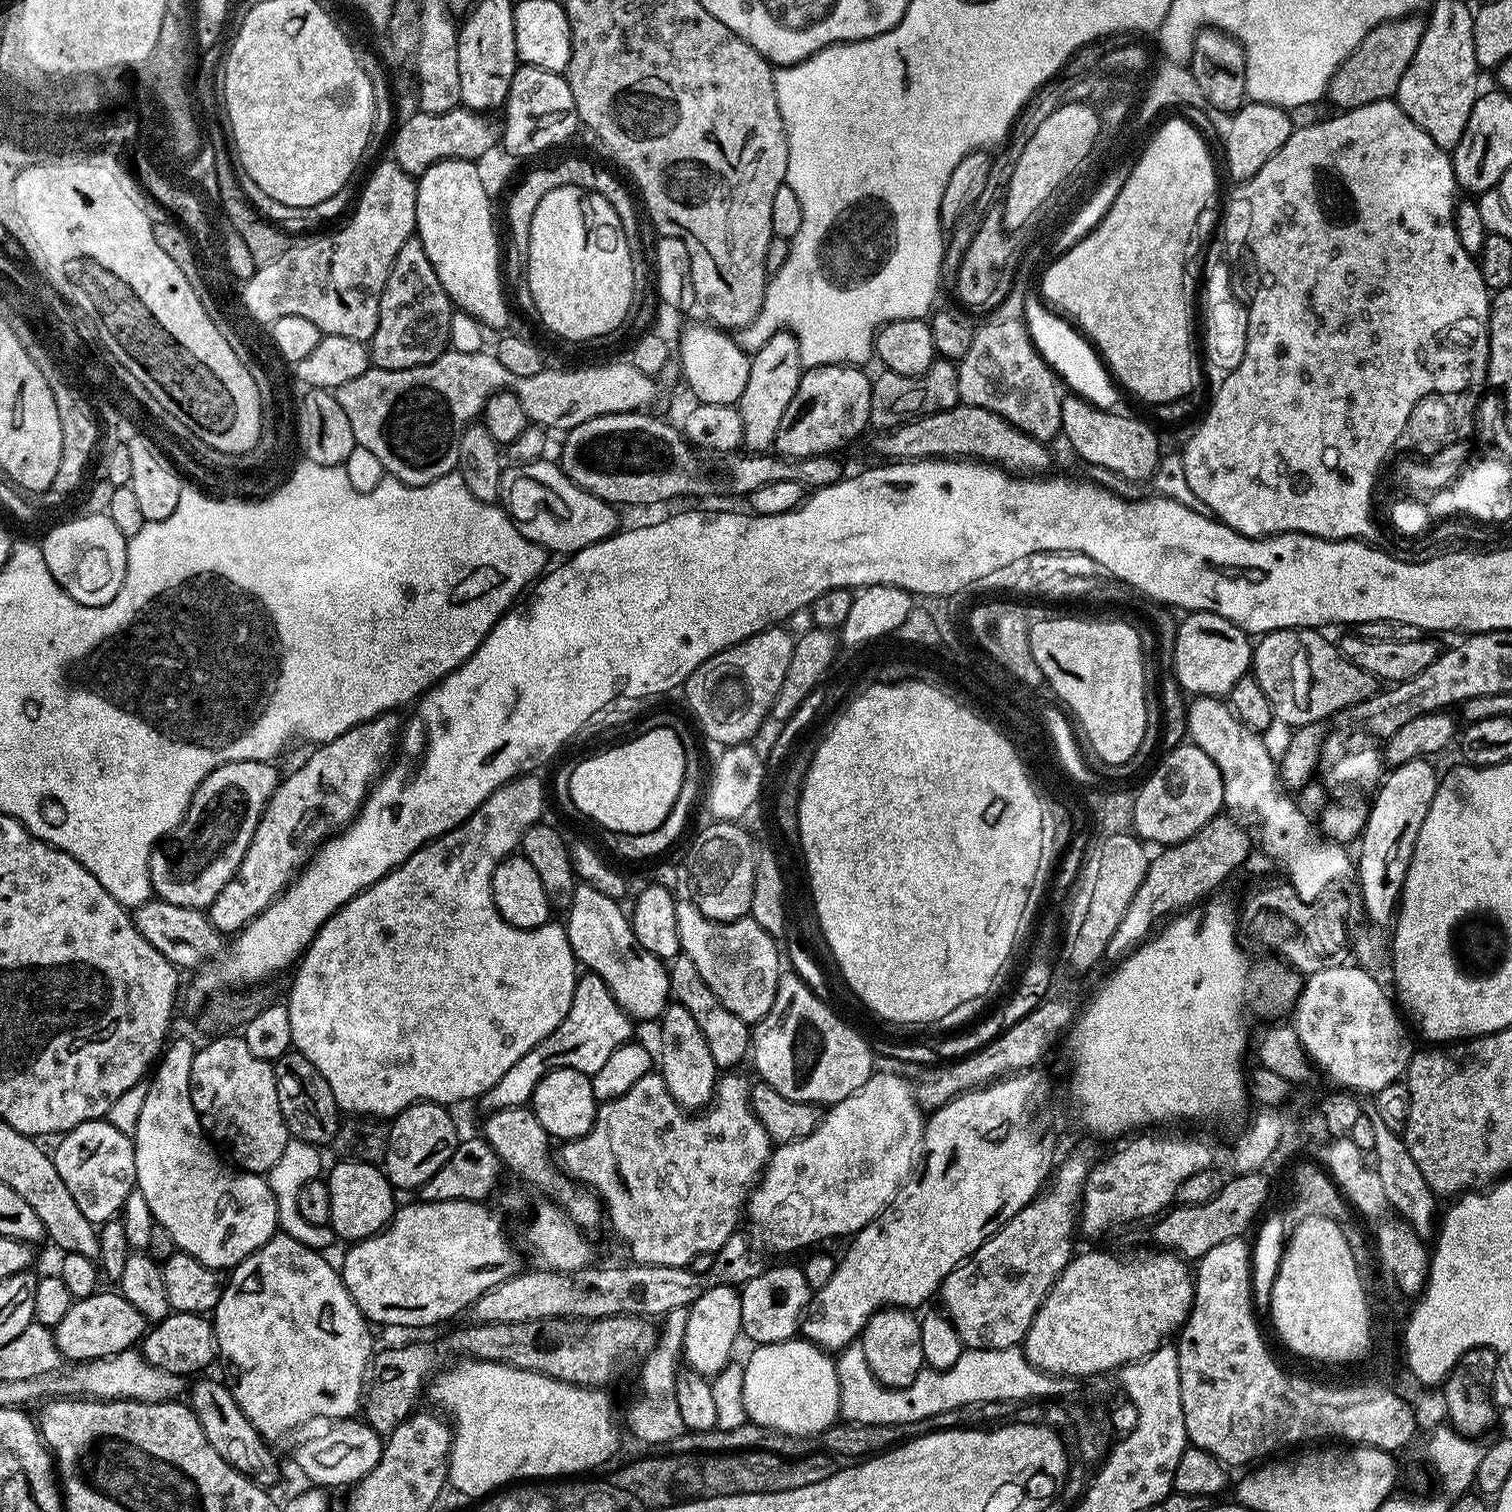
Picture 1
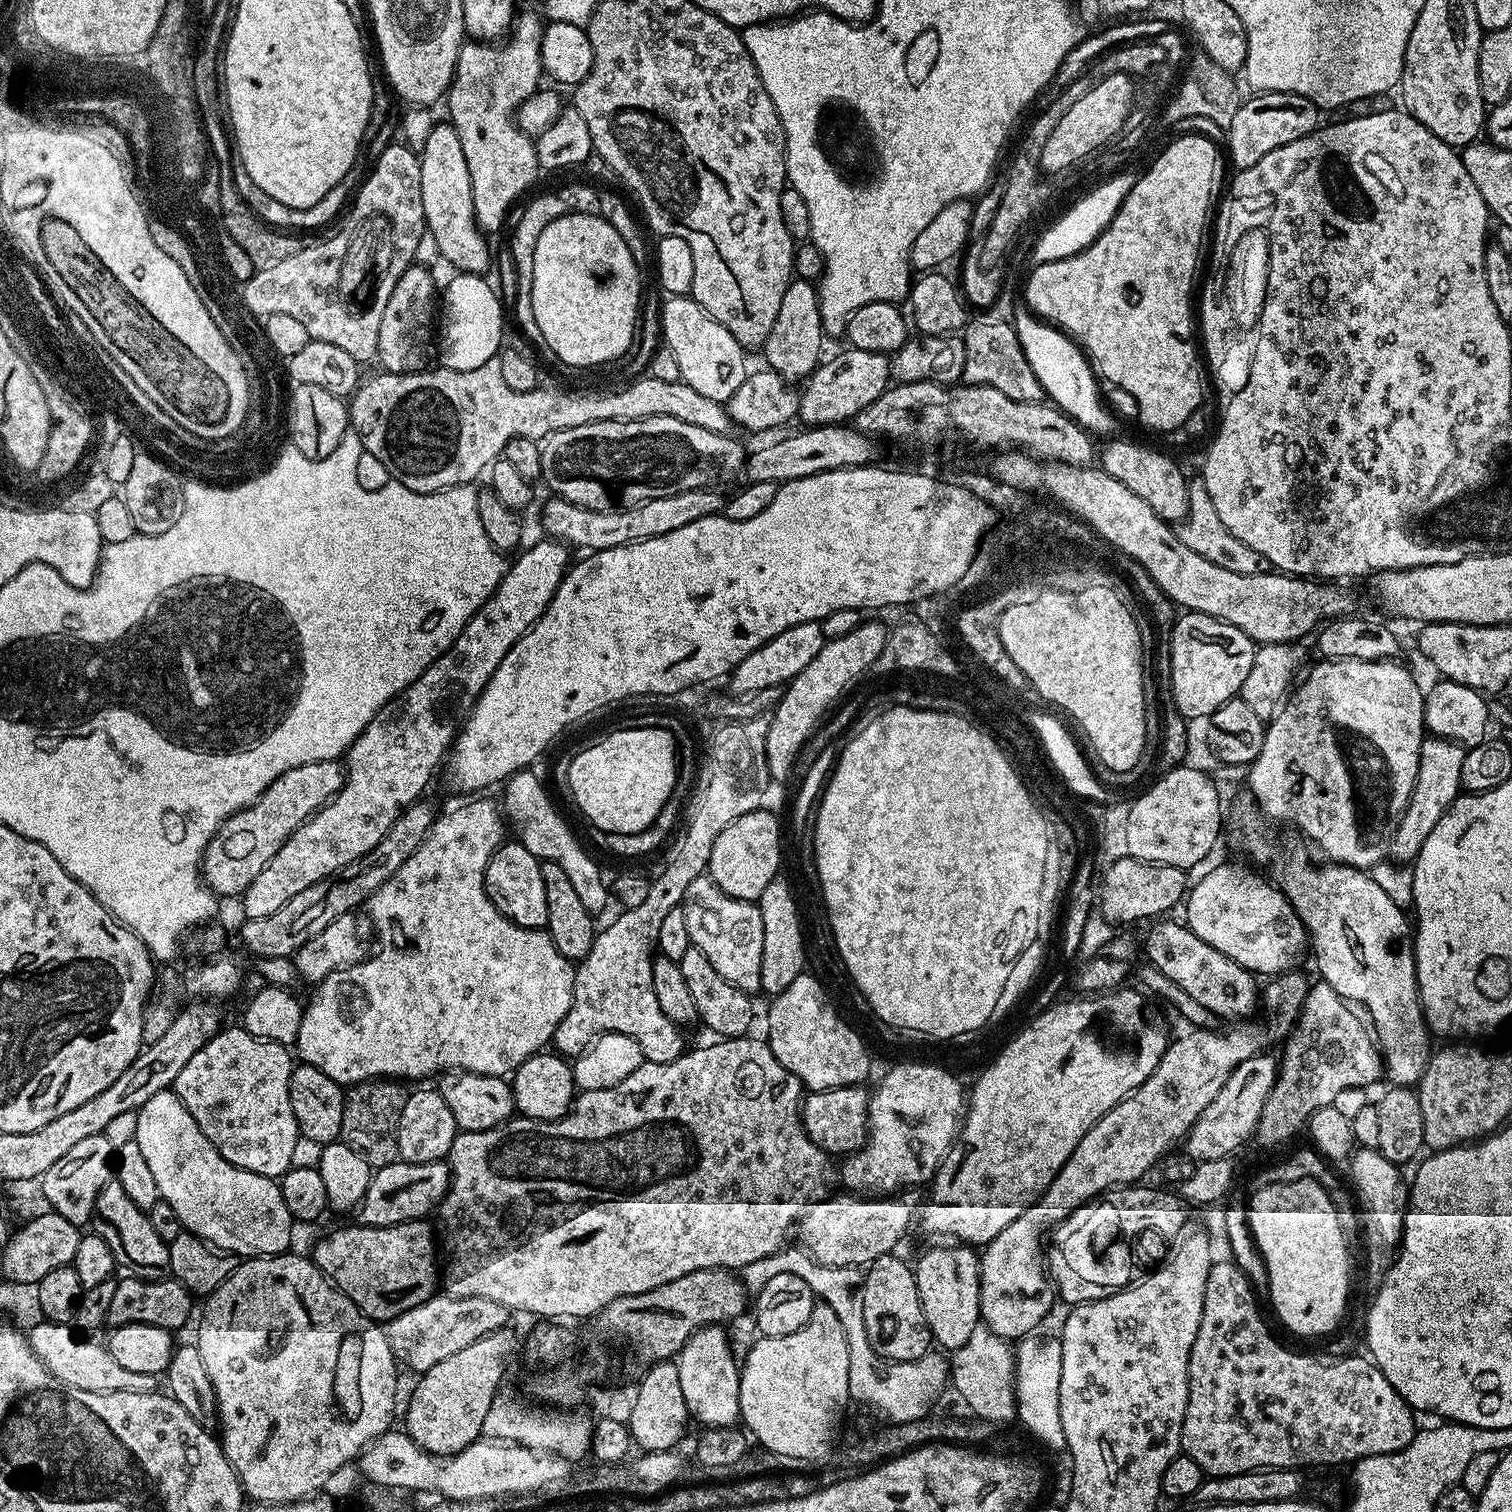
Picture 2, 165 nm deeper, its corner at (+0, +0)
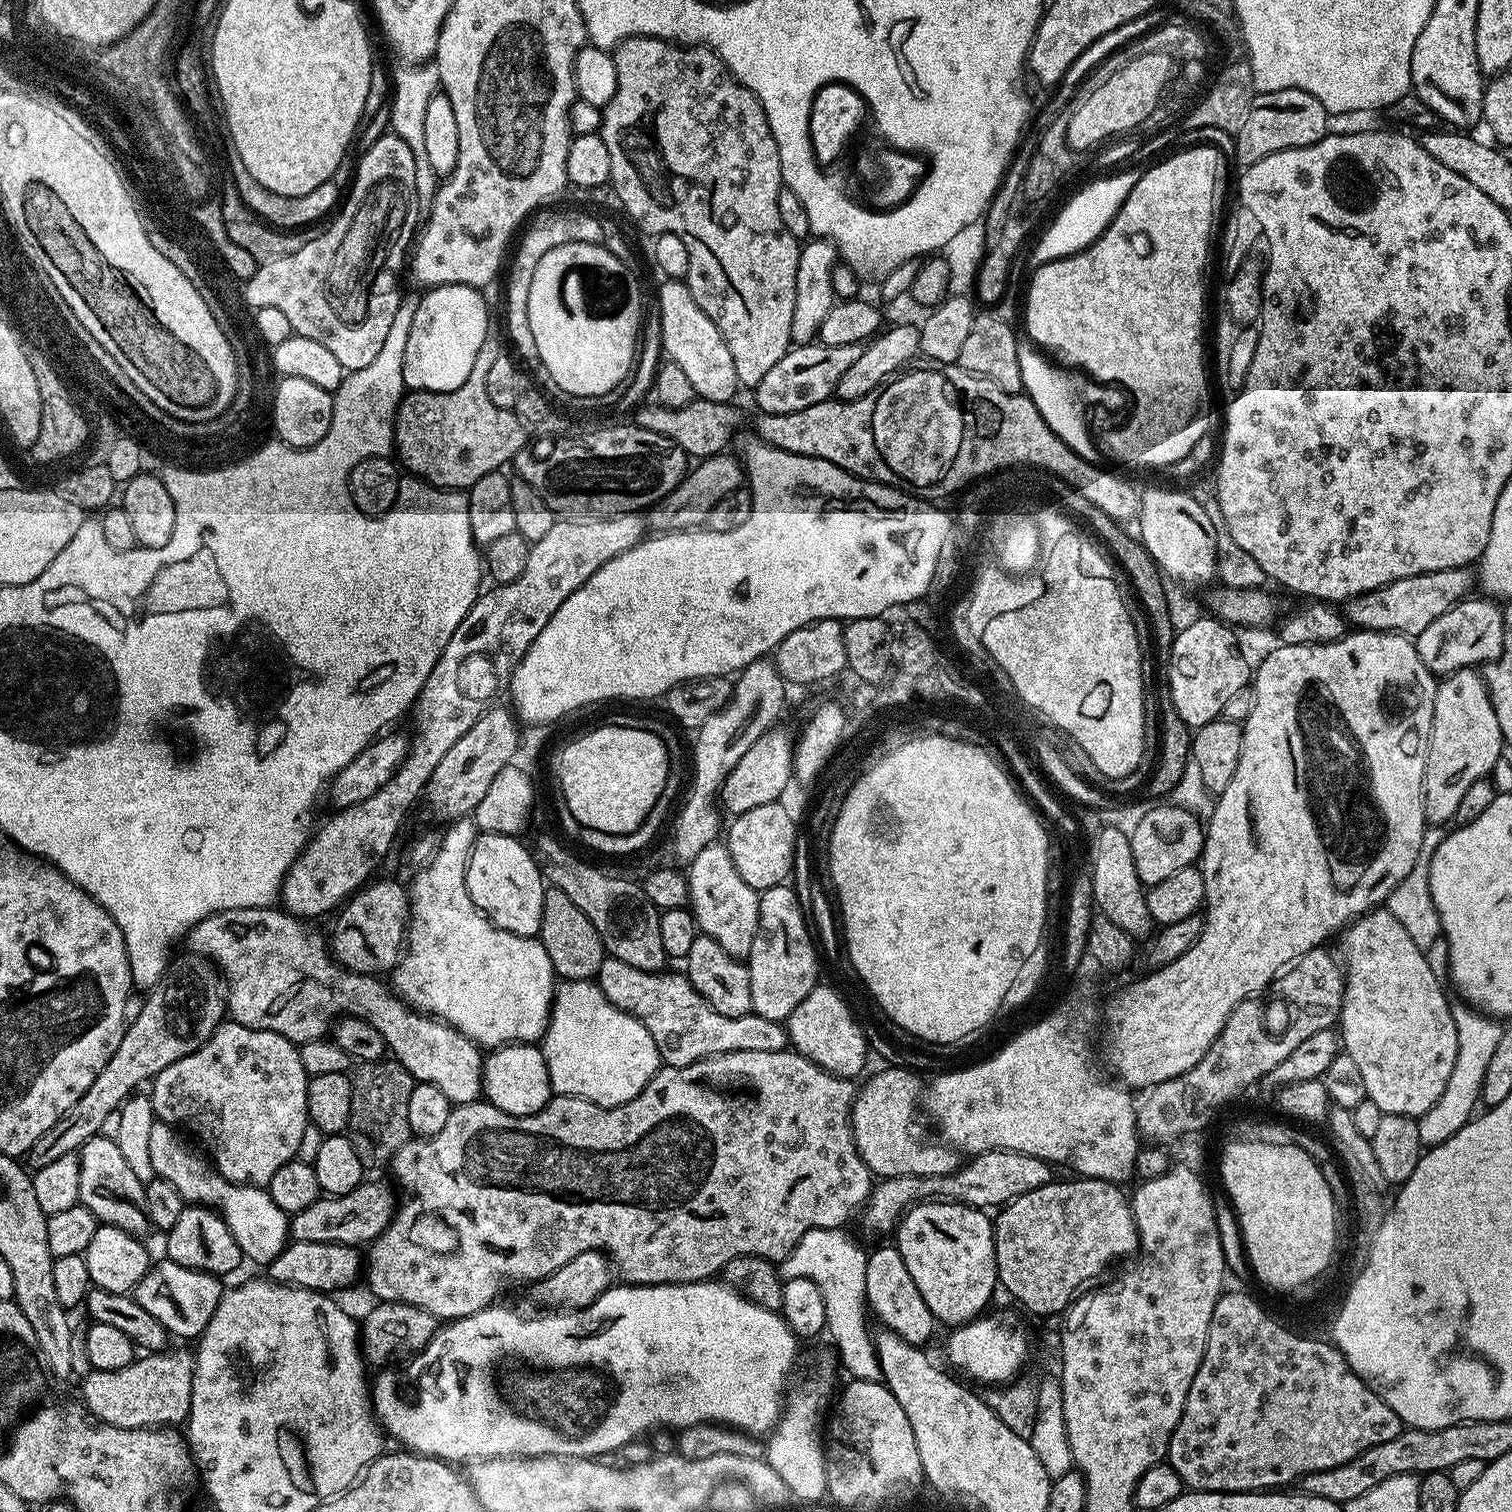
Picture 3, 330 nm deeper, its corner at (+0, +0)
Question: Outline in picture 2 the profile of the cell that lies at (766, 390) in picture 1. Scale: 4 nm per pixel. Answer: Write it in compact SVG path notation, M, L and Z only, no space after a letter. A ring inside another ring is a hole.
M794 278L786 286L778 318L774 318L774 326L770 326L770 334L764 343L762 355L768 363L765 365L784 380L803 381L811 376L816 365L821 363L820 351L824 348L824 340L826 341L826 333L822 327L820 293L817 285L810 280Z

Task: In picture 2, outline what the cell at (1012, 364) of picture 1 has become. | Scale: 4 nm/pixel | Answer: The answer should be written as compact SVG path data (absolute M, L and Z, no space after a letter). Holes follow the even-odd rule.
M973 319L963 329L962 339L966 346L966 366L964 367L964 384L981 384L1006 394L1018 402L1035 404L1045 399L1045 390L1038 380L1026 354L1019 344L1018 334L1012 324L983 323Z

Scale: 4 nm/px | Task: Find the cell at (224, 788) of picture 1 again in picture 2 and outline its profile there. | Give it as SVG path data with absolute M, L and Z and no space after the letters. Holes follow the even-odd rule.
M339 759L334 760L309 760L307 764L299 764L286 774L282 774L264 793L259 796L249 808L243 808L241 812L235 812L222 822L222 826L212 835L210 842L204 847L204 856L200 859L200 871L203 883L217 897L236 896L239 897L262 874L266 862L282 850L285 842L295 834L298 829L313 816L328 801L339 794L340 788L344 785L344 765Z

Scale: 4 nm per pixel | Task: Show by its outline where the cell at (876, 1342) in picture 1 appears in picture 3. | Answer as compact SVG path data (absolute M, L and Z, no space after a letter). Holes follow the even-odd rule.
M895 1246L871 1249L866 1262L866 1307L873 1317L880 1319L885 1328L894 1330L898 1338L911 1344L927 1345L932 1331L938 1328L934 1314L930 1314L930 1306L918 1294L918 1286L914 1286L914 1278L910 1278L910 1270L906 1270L906 1262L902 1262L902 1254Z

